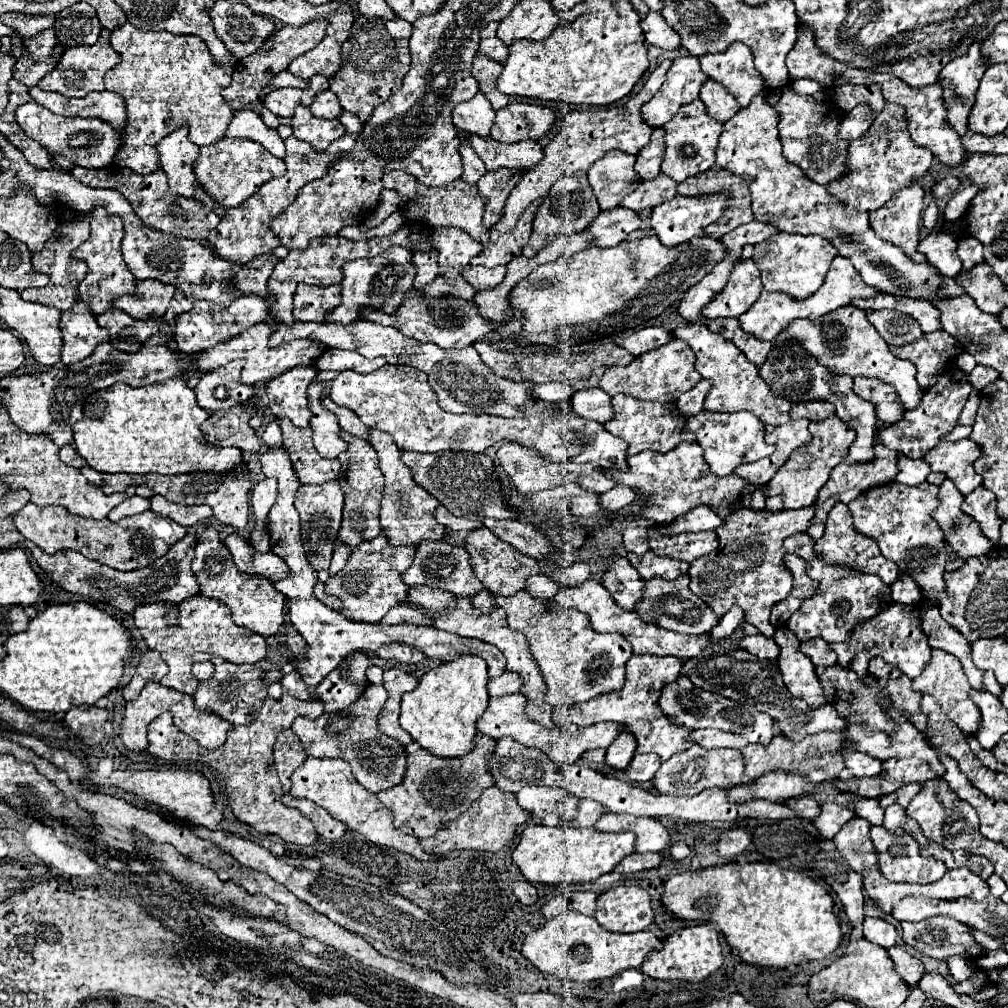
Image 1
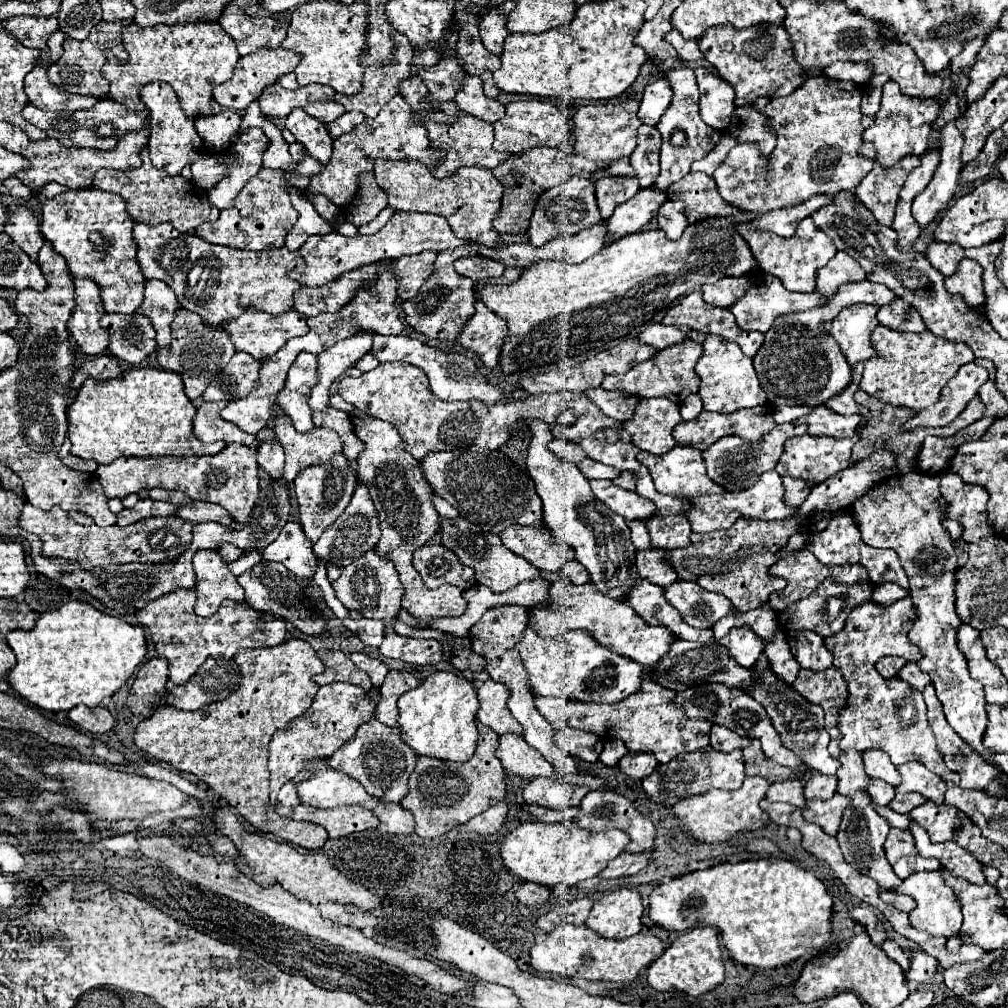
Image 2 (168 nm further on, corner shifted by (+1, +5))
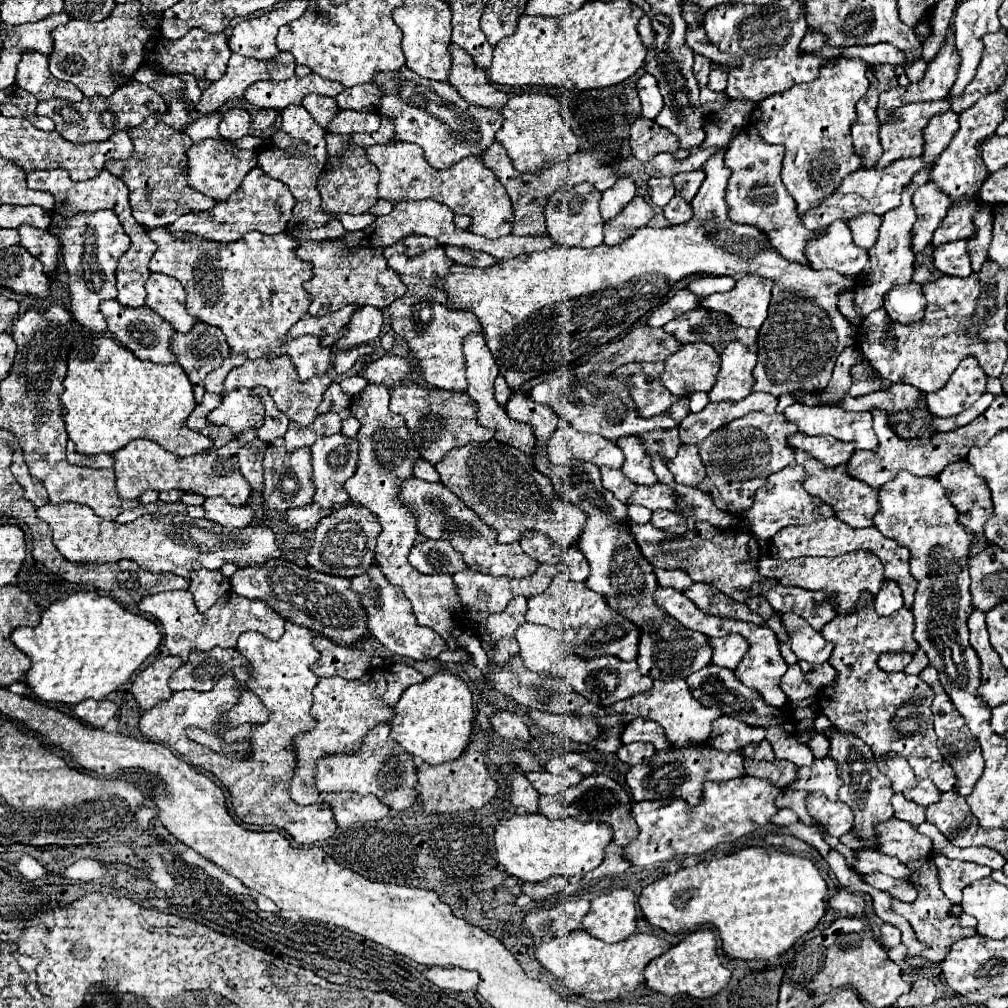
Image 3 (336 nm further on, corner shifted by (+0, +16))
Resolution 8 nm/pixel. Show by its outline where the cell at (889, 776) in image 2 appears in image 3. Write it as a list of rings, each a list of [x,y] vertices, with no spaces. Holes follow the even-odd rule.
[[[885,756],[877,760],[883,774],[893,782],[893,792],[903,792],[905,788],[917,786],[915,774],[911,772],[911,766],[907,764],[907,758],[903,756]]]

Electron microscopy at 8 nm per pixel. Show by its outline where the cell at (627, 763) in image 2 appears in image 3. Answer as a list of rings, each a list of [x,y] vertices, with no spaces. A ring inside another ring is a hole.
[[[633,742],[633,744],[623,744],[617,752],[617,758],[629,766],[639,764],[639,762],[647,762],[651,756],[655,754],[653,744],[649,742]]]

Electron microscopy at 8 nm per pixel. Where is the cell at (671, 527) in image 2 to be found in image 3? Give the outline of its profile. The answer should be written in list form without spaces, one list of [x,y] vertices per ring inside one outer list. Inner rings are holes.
[[[659,510],[651,514],[651,524],[657,526],[659,530],[671,532],[671,534],[685,534],[687,528],[687,520],[681,514],[675,512],[667,512],[667,510]]]

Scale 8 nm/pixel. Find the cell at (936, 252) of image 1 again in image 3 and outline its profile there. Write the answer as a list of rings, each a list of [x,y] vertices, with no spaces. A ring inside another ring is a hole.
[[[957,240],[957,242],[935,248],[933,266],[941,274],[967,278],[973,272],[969,264],[969,256],[967,256],[967,240]]]

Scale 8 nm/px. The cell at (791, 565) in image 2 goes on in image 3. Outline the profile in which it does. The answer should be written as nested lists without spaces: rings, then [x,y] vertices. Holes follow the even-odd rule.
[[[865,550],[835,556],[835,558],[803,558],[803,560],[771,560],[769,556],[763,556],[759,560],[759,574],[765,578],[775,578],[785,586],[799,586],[805,590],[823,590],[827,596],[831,596],[837,604],[837,614],[849,614],[857,608],[859,596],[863,592],[869,592],[873,598],[877,596],[879,588],[883,586],[883,564],[881,560]]]

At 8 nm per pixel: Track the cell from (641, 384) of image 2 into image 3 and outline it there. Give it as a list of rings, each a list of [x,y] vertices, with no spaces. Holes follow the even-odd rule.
[[[685,344],[675,356],[665,360],[665,372],[661,376],[663,386],[677,396],[691,396],[693,392],[709,392],[715,384],[715,376],[721,368],[719,352],[709,344]]]

